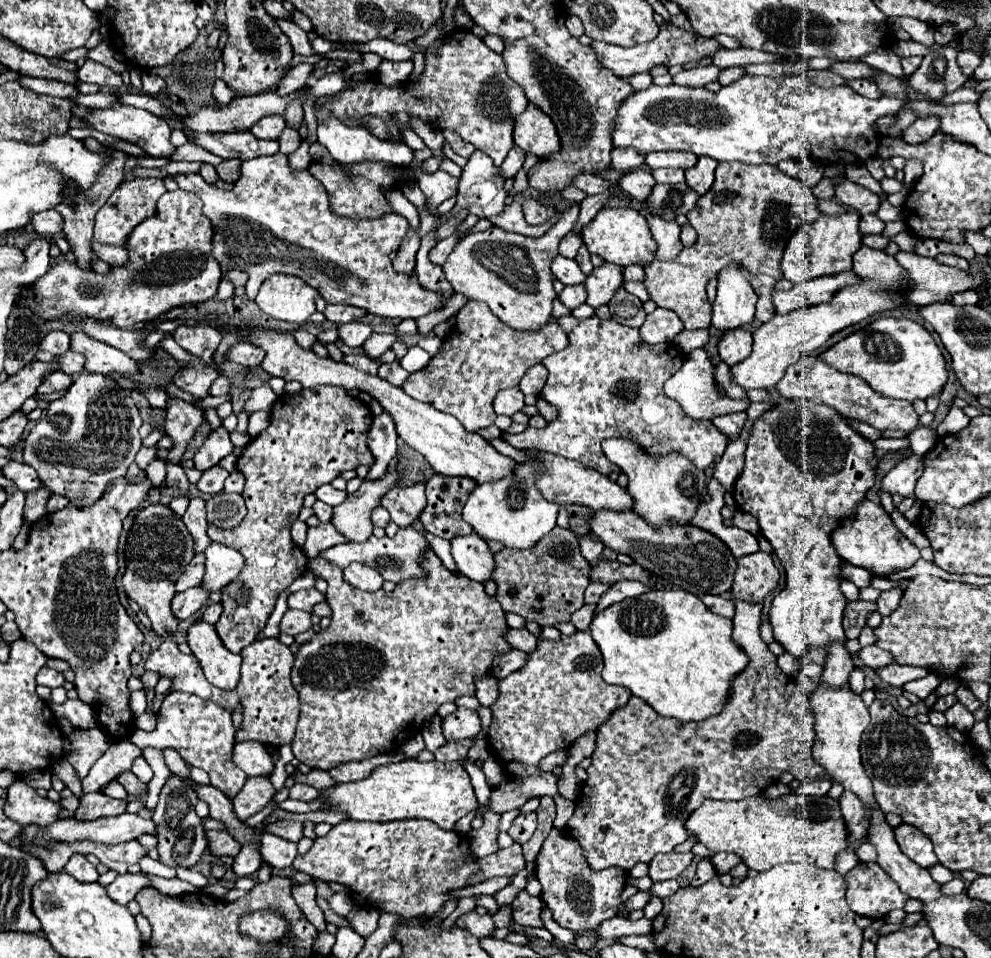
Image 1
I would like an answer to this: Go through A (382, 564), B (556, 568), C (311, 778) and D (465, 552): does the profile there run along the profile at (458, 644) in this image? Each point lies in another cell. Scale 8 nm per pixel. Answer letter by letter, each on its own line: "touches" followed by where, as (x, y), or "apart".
A: touches (422, 567)
B: touches (499, 604)
C: touches (320, 769)
D: touches (471, 579)

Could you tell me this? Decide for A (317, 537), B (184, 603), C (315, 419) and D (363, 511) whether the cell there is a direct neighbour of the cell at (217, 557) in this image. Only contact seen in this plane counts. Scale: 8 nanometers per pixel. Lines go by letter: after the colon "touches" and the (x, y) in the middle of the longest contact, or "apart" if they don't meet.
A: apart
B: touches (204, 589)
C: touches (234, 551)
D: apart

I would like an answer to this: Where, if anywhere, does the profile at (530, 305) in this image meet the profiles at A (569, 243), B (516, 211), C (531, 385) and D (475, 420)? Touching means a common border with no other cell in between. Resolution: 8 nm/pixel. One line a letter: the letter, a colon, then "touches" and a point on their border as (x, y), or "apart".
A: touches (561, 240)
B: touches (528, 236)
C: apart
D: touches (503, 321)

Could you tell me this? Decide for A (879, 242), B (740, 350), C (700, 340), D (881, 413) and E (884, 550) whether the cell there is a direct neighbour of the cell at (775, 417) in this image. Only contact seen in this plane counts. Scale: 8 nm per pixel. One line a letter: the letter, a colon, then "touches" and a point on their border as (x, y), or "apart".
A: apart
B: apart
C: apart
D: touches (818, 401)
E: touches (839, 527)

